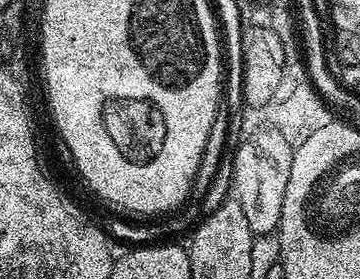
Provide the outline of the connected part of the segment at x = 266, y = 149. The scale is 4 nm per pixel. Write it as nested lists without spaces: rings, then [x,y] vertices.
[[[283,129],[256,130],[236,150],[236,159],[232,162],[232,186],[236,189],[234,201],[242,204],[242,213],[250,224],[253,235],[272,236],[280,229],[282,200],[286,196],[286,180],[290,180],[293,143],[288,143],[289,135]]]

